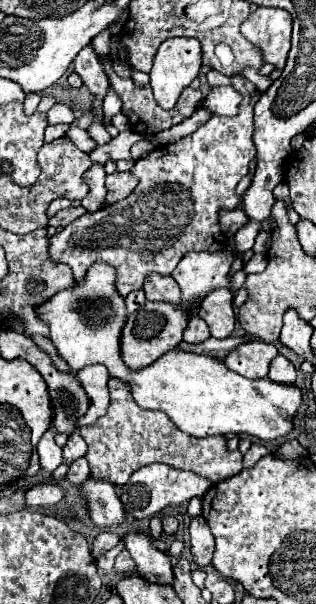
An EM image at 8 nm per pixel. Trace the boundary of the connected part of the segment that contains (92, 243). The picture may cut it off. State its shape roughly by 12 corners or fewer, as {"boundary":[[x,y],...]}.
{"boundary":[[232,84],[240,114],[132,166],[134,192],[50,238],[76,282],[104,260],[118,292],[218,252],[218,210],[256,156],[260,92]]}

